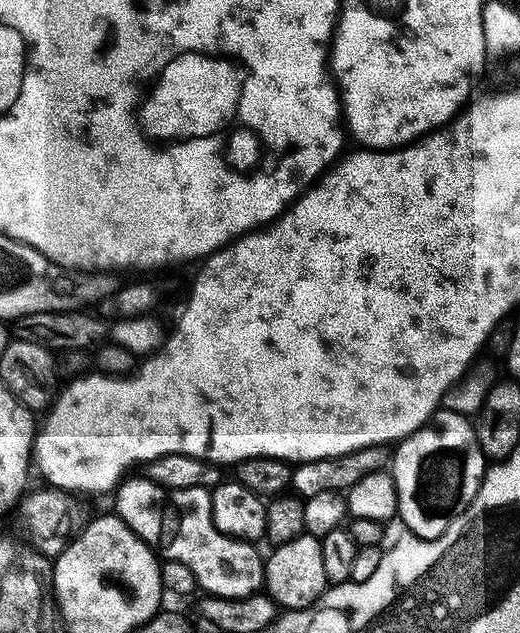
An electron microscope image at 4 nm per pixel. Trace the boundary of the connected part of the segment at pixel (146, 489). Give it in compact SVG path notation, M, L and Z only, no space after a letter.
M128 478L115 489L115 515L121 516L134 530L138 538L142 538L153 549L158 550L164 560L173 560L188 566L196 579L197 589L210 596L221 596L227 600L237 600L243 596L255 596L264 588L265 557L255 543L247 540L232 540L218 526L214 526L212 513L212 493L207 487L187 488L186 490L170 490L147 478L132 480Z

